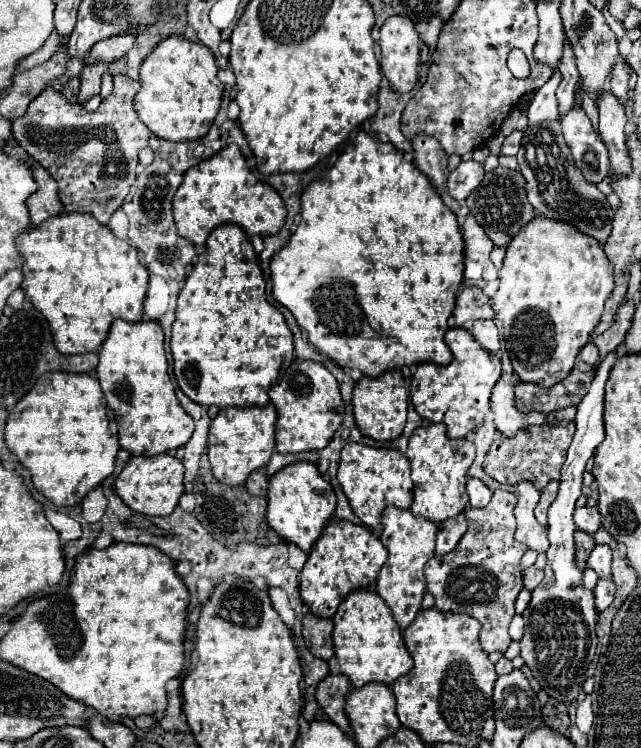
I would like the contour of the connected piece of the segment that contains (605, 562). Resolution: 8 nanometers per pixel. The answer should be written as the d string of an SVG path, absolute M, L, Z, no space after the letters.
M602 544L602 546L596 546L588 558L588 568L596 570L600 578L610 578L612 572L610 572L610 564L612 564L612 550L610 546Z

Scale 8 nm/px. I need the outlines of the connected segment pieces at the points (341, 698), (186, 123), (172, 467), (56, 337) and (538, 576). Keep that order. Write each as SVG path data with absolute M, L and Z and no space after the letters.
M342 674L326 676L326 680L322 680L318 690L316 690L316 700L318 700L320 708L344 732L350 732L350 722L348 722L348 716L344 712L346 696L350 690L352 690L352 686L346 680L346 676L342 676Z
M170 36L144 60L140 82L142 90L134 98L134 108L152 134L174 142L200 140L208 134L222 102L224 84L218 80L216 60L204 44Z
M160 454L152 458L132 456L116 478L116 492L134 512L150 516L168 516L174 512L180 496L184 494L184 466L178 458L170 454Z
M60 214L52 220L46 220L40 228L32 226L28 232L16 238L16 246L24 256L24 282L22 290L26 298L34 304L36 310L44 314L53 334L54 345L60 354L88 354L96 352L112 326L114 320L140 322L144 316L144 298L148 290L148 270L138 260L136 248L126 240L116 238L108 226L102 226L92 216L84 214Z
M526 568L524 570L524 586L528 590L534 590L544 578L544 570L538 570L538 568Z

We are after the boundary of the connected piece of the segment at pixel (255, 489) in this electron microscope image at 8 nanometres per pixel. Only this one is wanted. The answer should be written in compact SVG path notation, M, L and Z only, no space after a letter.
M264 470L254 472L252 478L246 484L246 490L252 492L252 496L266 496L266 492L268 492L268 476L266 476L266 472Z

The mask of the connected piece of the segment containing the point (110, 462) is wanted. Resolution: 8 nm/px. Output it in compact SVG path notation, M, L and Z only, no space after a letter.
M46 372L24 396L8 416L6 422L6 446L16 454L18 462L30 470L32 484L56 506L76 506L82 498L100 486L104 478L114 472L118 444L118 425L114 414L106 408L106 398L98 380L90 374L66 374L66 372Z

